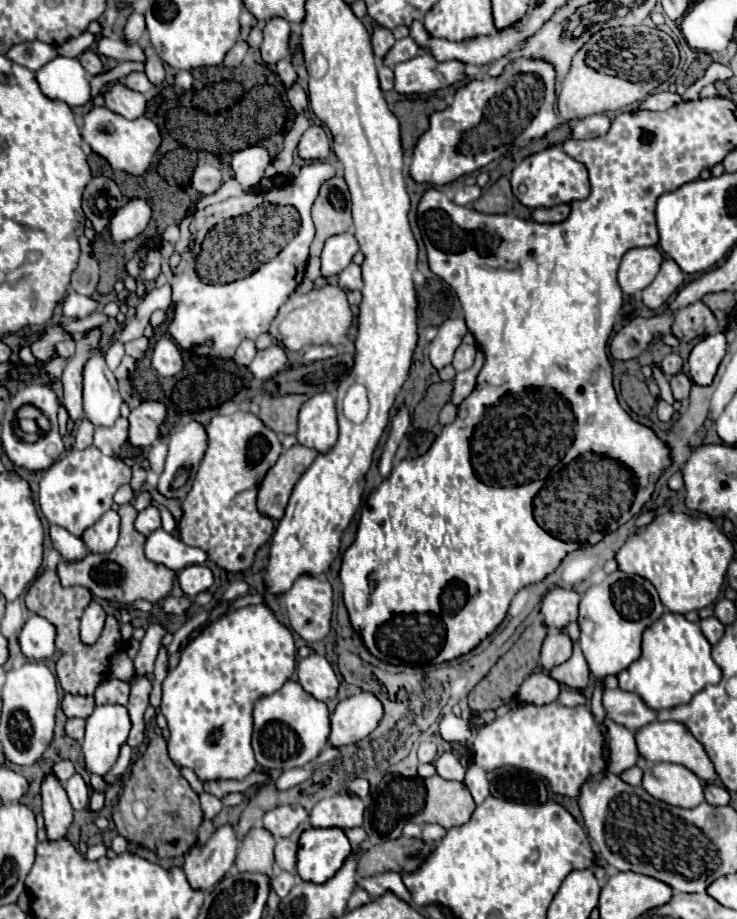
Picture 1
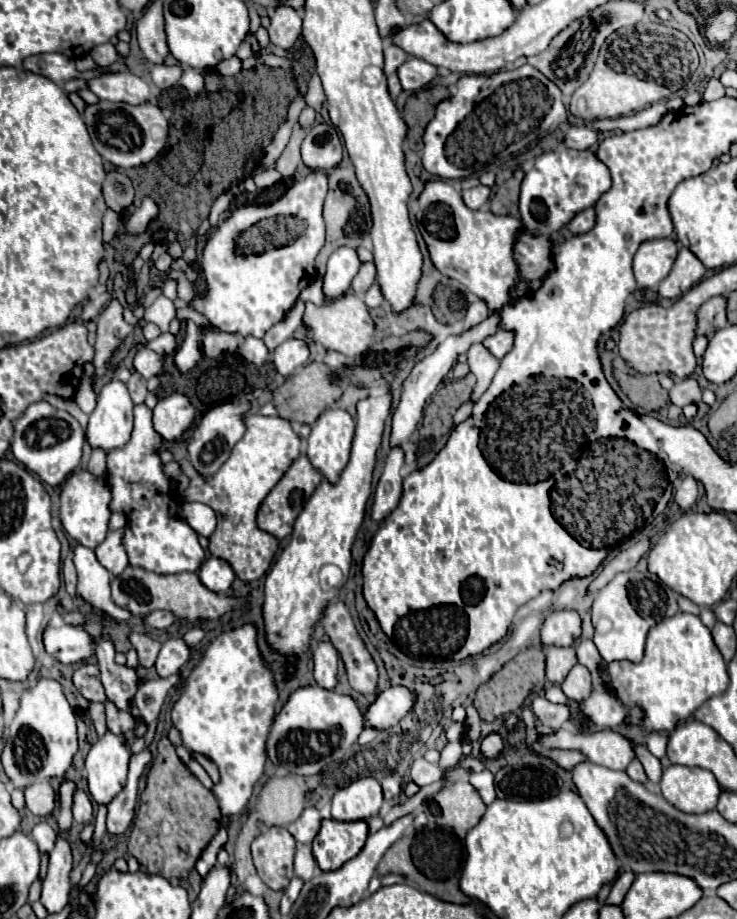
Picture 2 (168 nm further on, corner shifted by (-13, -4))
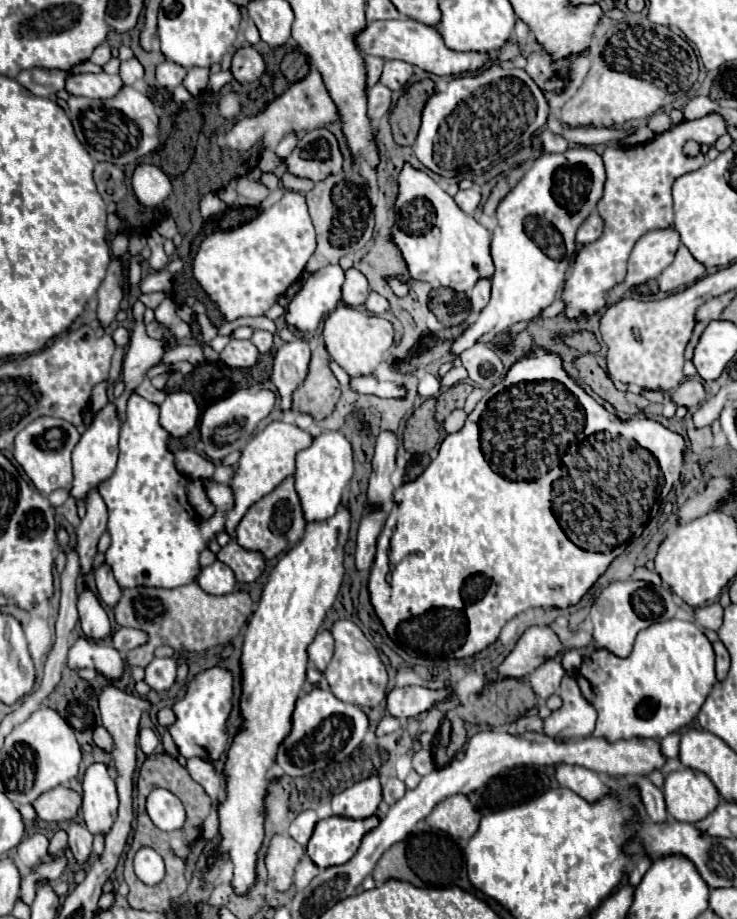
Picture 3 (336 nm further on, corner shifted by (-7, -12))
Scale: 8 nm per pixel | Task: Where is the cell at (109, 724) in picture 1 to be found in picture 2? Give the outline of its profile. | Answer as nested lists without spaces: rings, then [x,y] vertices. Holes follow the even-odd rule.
[[[107,730],[89,750],[85,768],[89,794],[99,804],[109,804],[125,786],[129,768],[129,748],[125,734]]]

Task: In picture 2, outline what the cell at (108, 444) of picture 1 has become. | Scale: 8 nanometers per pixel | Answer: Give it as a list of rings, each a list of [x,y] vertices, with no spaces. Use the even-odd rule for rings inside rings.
[[[147,408],[147,418],[137,414],[131,440],[117,450],[107,454],[109,482],[113,486],[113,512],[123,512],[127,516],[125,528],[125,550],[133,566],[147,568],[157,574],[179,574],[179,572],[197,572],[205,560],[205,552],[197,542],[195,530],[183,522],[169,516],[169,504],[173,494],[169,490],[169,480],[161,470],[161,460],[157,448],[161,446],[161,436],[153,430],[151,410]]]

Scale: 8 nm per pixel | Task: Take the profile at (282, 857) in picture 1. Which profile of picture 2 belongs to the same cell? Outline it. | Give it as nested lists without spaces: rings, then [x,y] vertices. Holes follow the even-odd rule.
[[[297,844],[297,850],[295,850],[295,874],[301,878],[301,880],[309,880],[313,878],[317,870],[317,862],[311,854],[311,844]]]

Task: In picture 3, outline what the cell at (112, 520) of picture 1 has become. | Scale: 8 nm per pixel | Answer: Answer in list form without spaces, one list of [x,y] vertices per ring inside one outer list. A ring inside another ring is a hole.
[[[103,564],[103,566],[99,566],[95,570],[95,582],[97,582],[99,600],[109,608],[117,606],[117,602],[121,598],[121,588],[119,588],[117,580],[113,578],[113,572],[111,572],[111,568],[107,564]]]

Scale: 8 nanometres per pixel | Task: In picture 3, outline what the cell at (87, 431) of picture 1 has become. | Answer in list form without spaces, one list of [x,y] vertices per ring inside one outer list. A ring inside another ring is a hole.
[[[93,490],[87,496],[87,514],[77,528],[77,550],[81,558],[81,574],[93,570],[93,558],[97,554],[97,540],[107,530],[107,506],[103,498]]]

